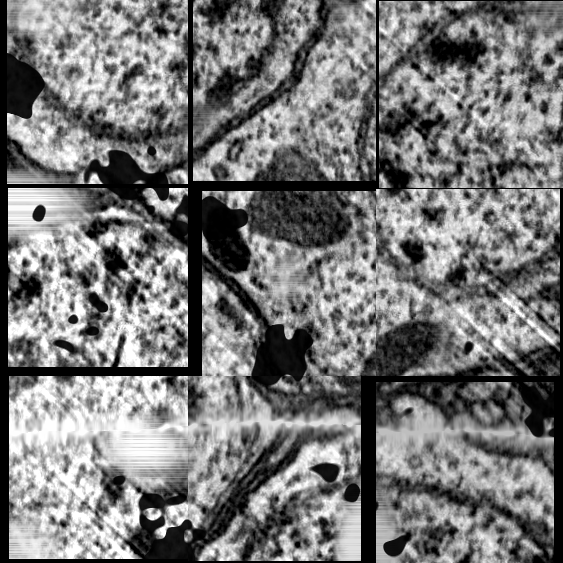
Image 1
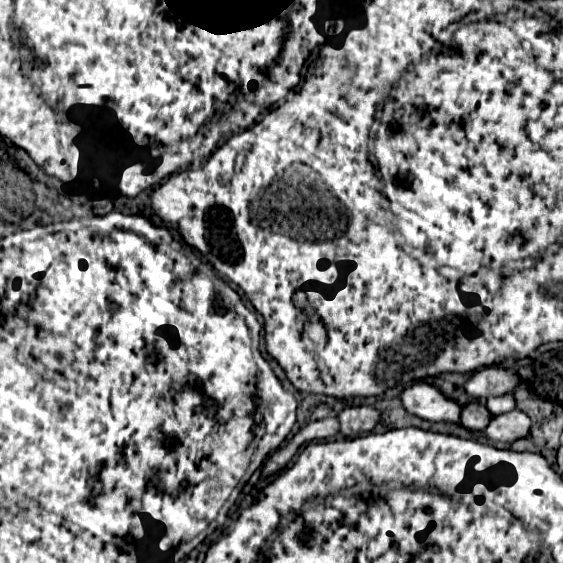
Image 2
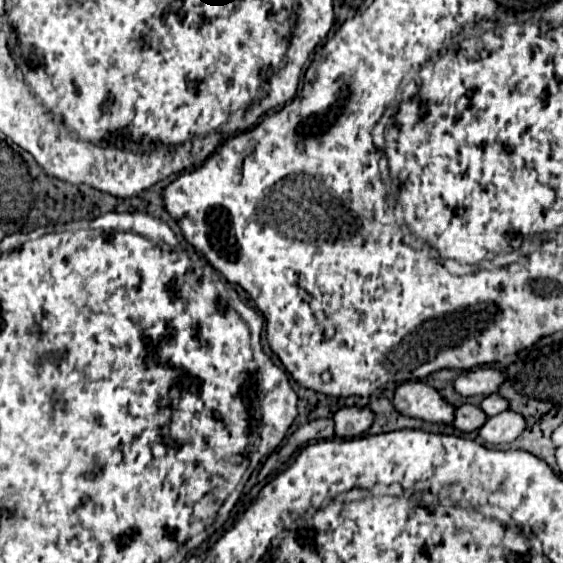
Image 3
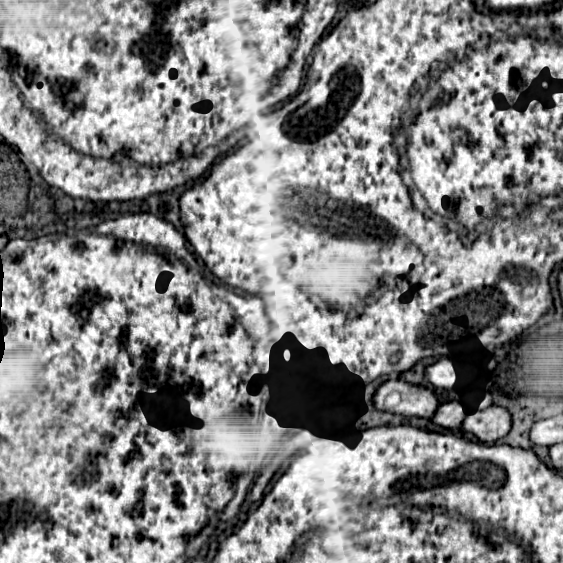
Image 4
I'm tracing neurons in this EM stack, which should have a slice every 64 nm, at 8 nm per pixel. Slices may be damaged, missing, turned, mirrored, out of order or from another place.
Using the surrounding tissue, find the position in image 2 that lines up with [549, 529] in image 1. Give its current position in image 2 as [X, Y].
[549, 523]

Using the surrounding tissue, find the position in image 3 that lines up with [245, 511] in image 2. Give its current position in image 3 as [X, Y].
[245, 511]

